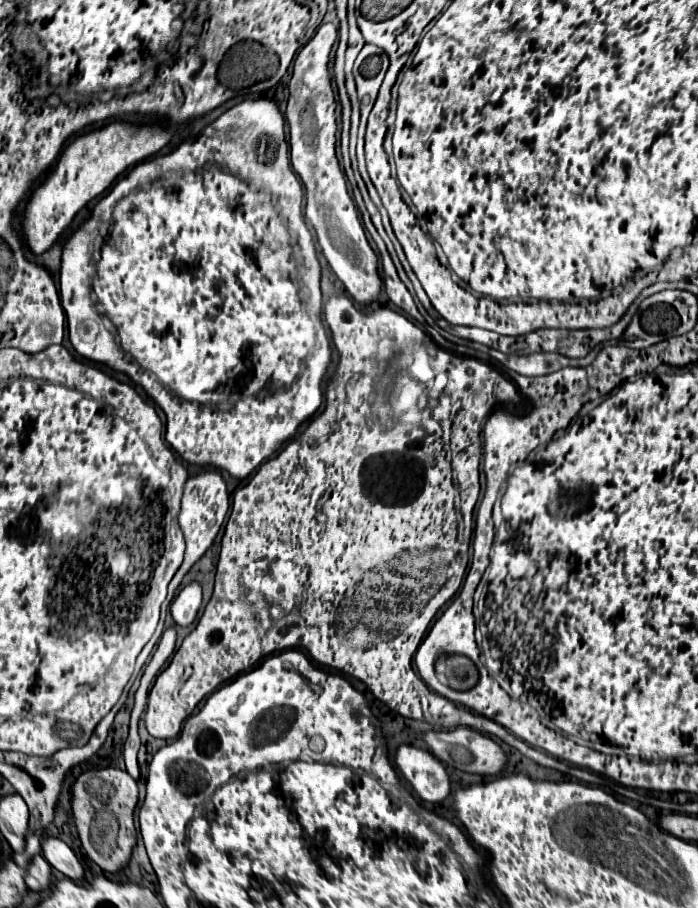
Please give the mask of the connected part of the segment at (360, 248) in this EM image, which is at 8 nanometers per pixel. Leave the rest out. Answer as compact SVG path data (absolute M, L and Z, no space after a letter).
M324 23L294 59L294 75L290 81L290 99L286 109L286 121L290 127L290 161L304 183L304 213L316 231L326 261L344 283L350 297L362 305L370 305L378 297L382 285L378 275L378 255L366 239L358 209L348 195L346 179L336 159L336 101L328 73L330 51L336 39L336 25Z

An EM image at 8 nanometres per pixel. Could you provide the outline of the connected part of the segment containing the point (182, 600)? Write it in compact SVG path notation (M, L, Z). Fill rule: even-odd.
M192 581L186 587L180 589L180 593L176 595L176 599L172 601L172 617L176 621L176 625L190 625L196 619L196 613L200 609L202 603L202 587L200 583Z

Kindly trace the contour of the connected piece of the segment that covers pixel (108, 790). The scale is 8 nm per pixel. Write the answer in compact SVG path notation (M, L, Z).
M106 767L84 771L72 785L72 817L88 857L104 871L116 873L122 869L136 845L134 807L138 803L136 781L122 769Z

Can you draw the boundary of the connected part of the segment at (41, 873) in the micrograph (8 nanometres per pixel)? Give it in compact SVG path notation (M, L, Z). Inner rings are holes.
M42 855L32 857L32 861L28 863L26 869L26 885L34 891L42 891L50 885L50 865Z

